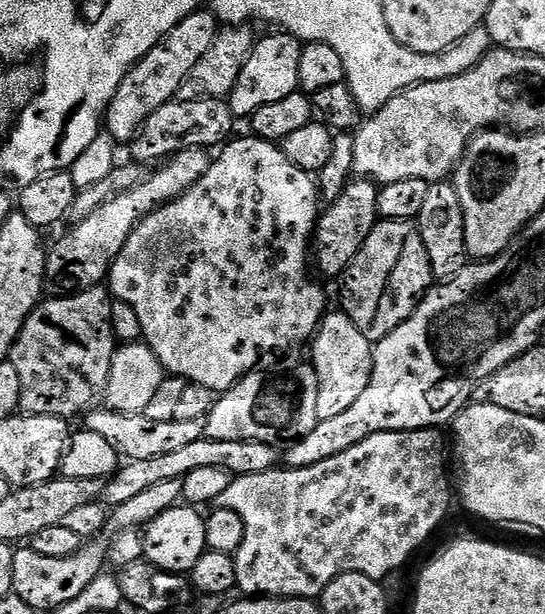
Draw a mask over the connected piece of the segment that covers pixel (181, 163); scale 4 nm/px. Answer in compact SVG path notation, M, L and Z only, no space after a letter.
M187 148L176 153L175 156L165 159L162 166L153 176L145 175L132 188L127 188L125 192L120 192L117 196L111 196L102 206L98 206L85 220L77 220L71 226L72 229L57 242L53 248L47 249L44 258L44 292L57 296L73 296L76 292L85 292L91 288L103 285L108 279L108 269L118 258L122 246L126 246L126 238L136 228L144 217L155 212L162 204L169 204L171 200L176 200L181 196L202 174L206 174L210 163L210 156L205 149Z

